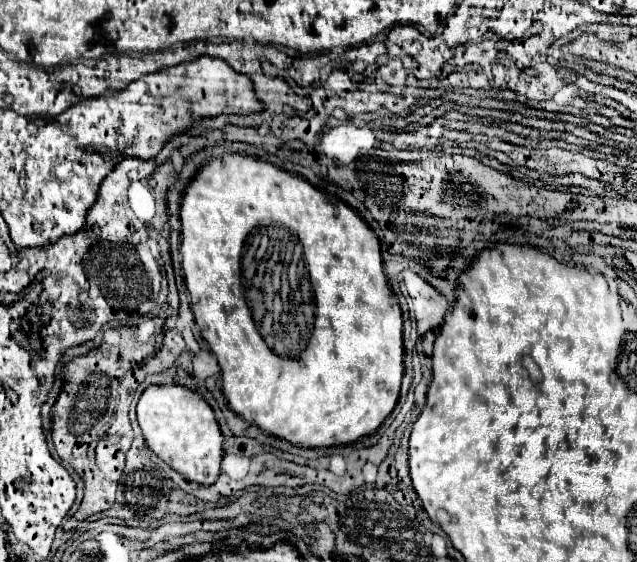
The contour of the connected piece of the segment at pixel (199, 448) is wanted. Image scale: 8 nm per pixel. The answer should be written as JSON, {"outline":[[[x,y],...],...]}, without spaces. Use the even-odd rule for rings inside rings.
{"outline":[[[153,384],[139,398],[137,422],[143,430],[147,446],[185,480],[193,480],[199,484],[215,482],[221,472],[219,464],[223,456],[223,434],[215,420],[213,408],[199,392],[177,384]]]}

